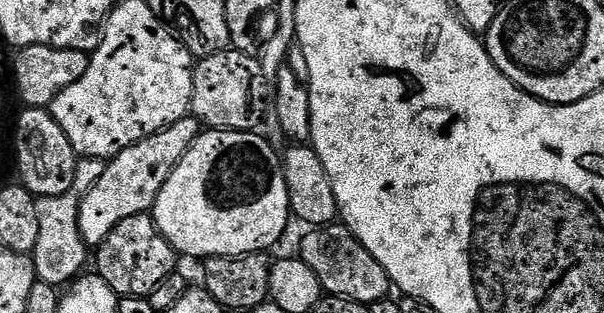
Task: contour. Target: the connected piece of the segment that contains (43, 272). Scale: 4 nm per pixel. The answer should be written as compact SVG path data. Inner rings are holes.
M81 158L77 163L75 184L71 184L71 188L67 188L67 192L63 192L63 196L37 198L39 244L35 244L31 257L40 281L61 288L72 283L86 269L87 247L79 232L79 208L85 194L95 184L95 180L99 180L99 176L103 176L105 168L106 163L100 158Z

